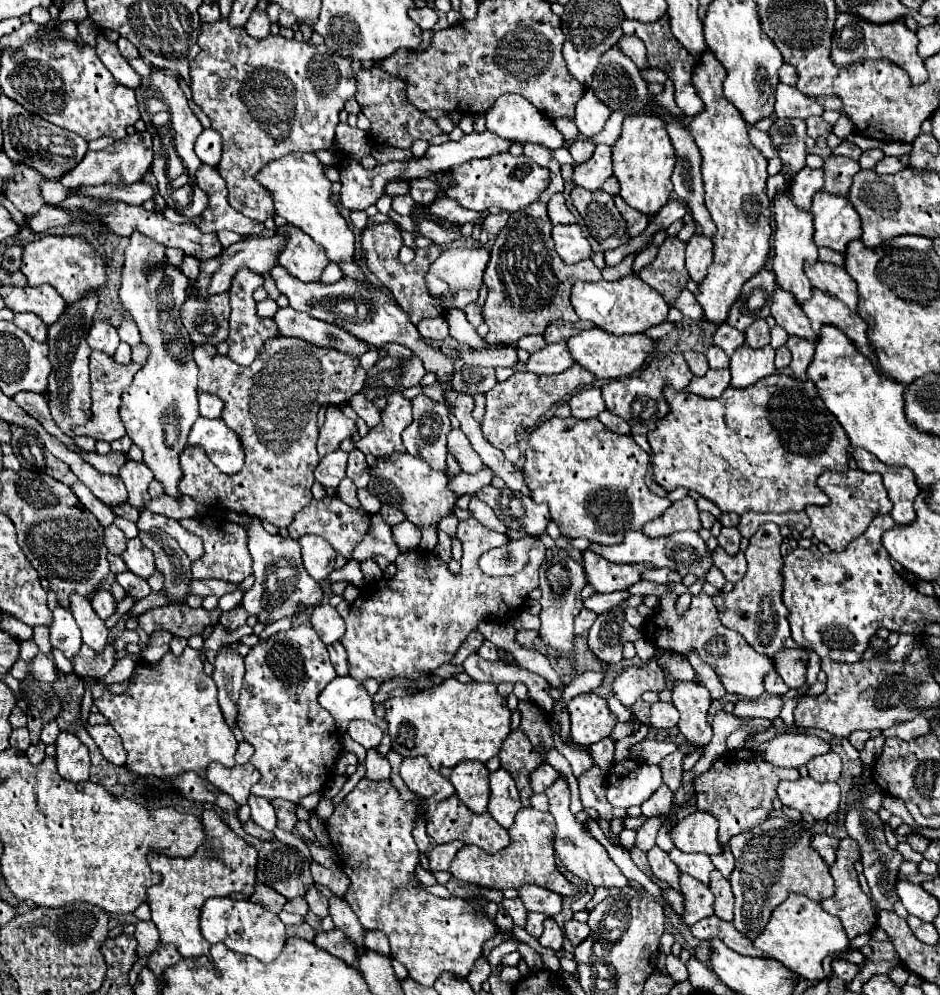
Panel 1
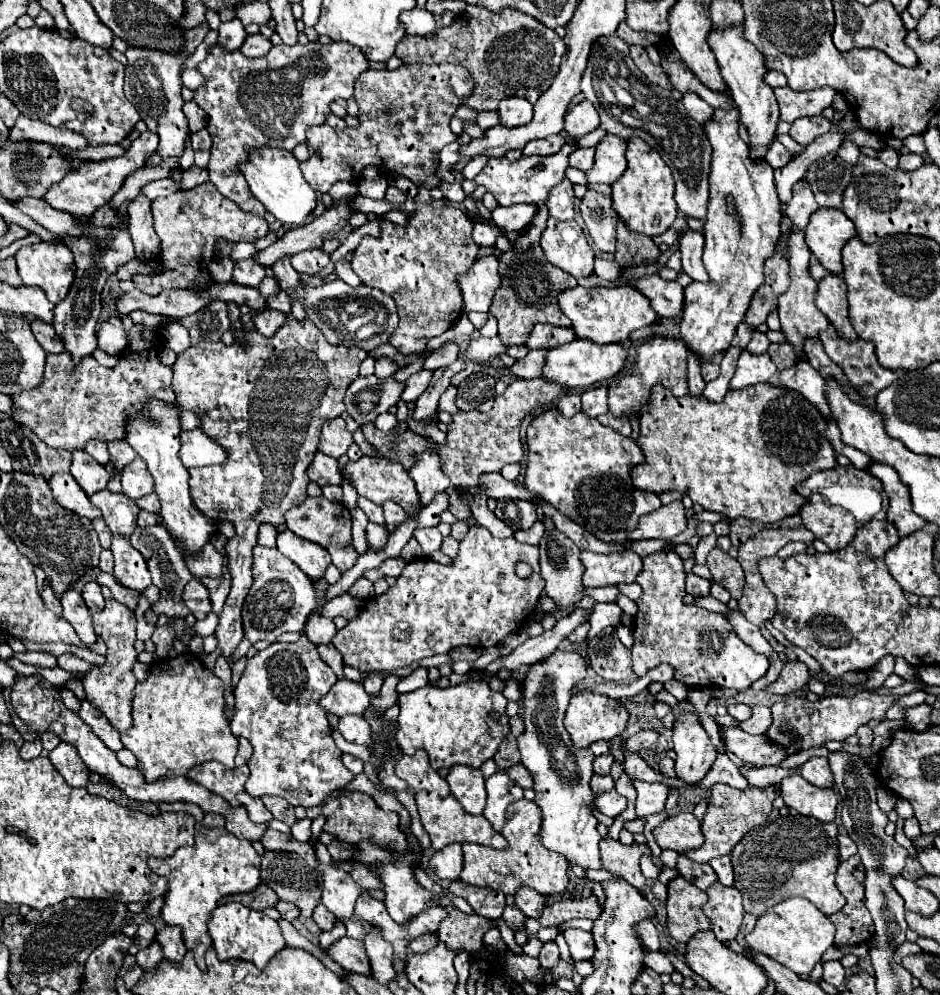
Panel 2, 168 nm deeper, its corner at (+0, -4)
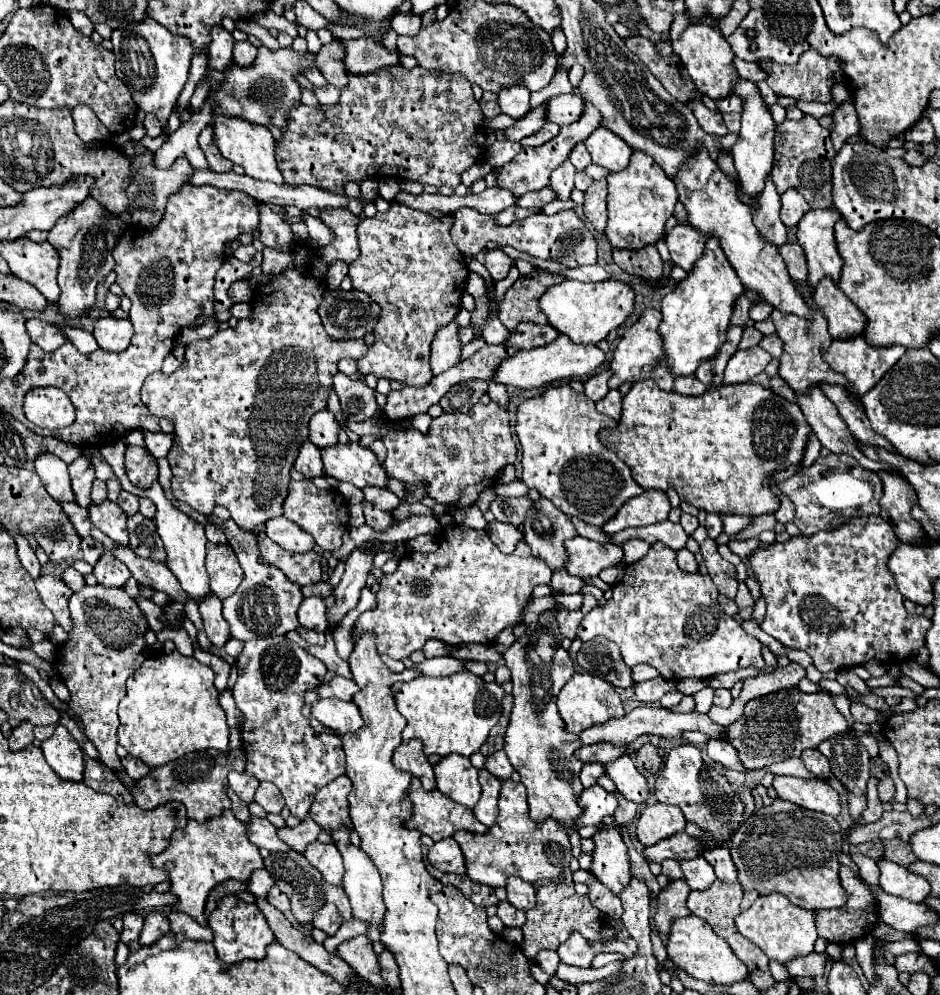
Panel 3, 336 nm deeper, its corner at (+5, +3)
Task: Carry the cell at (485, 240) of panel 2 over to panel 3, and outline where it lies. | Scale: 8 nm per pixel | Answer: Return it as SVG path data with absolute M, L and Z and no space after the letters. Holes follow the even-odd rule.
M512 205L512 207L504 209L504 211L500 211L500 213L496 215L496 221L502 223L502 225L508 225L508 223L512 223L512 221L516 221L516 219L524 219L524 217L536 215L536 213L542 213L542 209L524 209L524 207Z

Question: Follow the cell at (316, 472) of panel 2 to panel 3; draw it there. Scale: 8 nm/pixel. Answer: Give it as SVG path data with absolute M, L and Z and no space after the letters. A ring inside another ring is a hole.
M304 441L304 445L300 447L300 453L294 461L294 469L300 471L306 479L314 479L314 477L324 475L320 449L312 441Z

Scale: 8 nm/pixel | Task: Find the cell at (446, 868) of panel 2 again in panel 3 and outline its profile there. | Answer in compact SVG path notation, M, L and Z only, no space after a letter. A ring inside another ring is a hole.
M452 837L434 843L428 851L428 861L434 869L442 873L458 873L458 875L466 873L464 853L460 851L458 843Z

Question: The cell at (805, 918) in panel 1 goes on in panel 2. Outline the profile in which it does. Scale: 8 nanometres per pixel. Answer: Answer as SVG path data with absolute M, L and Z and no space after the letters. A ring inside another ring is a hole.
M787 898L785 902L775 904L765 912L755 924L755 930L745 936L747 944L787 966L795 974L809 974L813 966L821 960L823 952L833 946L835 940L835 924L809 900L805 898Z

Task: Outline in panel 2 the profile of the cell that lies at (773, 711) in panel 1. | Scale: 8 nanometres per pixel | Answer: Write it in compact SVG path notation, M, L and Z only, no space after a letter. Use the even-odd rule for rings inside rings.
M731 702L731 704L727 706L727 712L729 712L731 716L735 716L737 720L749 720L751 714L753 714L751 706L747 706L747 704L739 704L739 702Z

